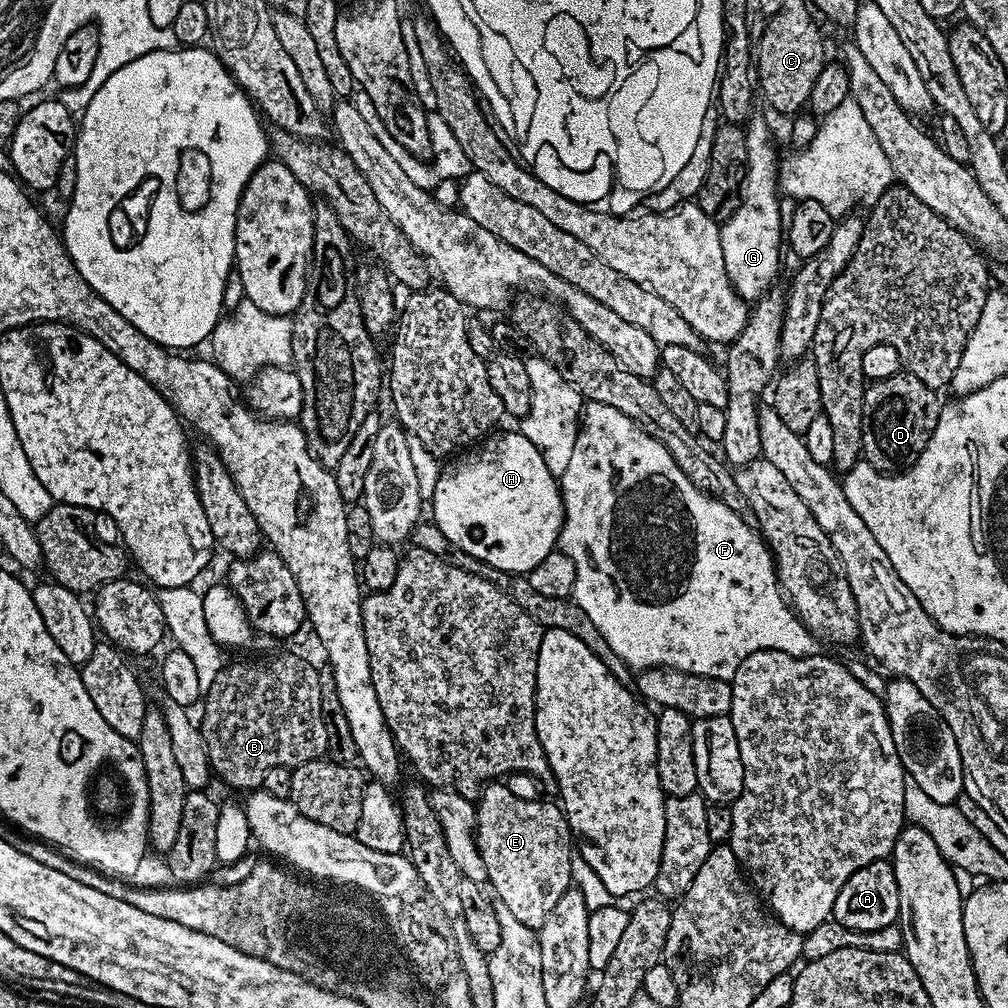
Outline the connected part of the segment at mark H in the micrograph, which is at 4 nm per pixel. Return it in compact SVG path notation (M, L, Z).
M518 430L504 432L501 436L492 434L475 450L468 450L460 460L460 465L451 472L446 466L440 468L440 476L430 497L432 515L430 520L446 535L450 542L467 554L500 571L511 574L526 574L546 558L557 547L560 527L564 524L564 500L560 497L557 477L546 470L538 446L530 442Z

